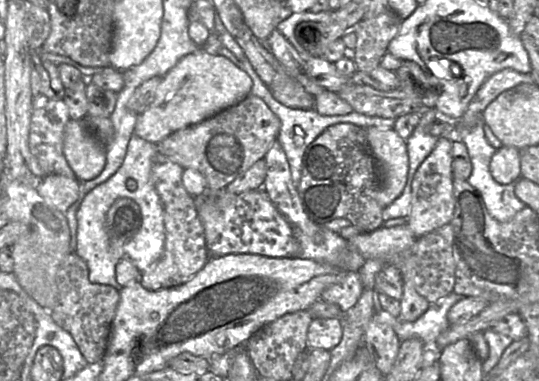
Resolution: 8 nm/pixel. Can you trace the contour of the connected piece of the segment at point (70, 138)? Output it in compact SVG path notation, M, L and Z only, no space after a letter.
M70 119L65 125L63 153L76 178L81 182L96 178L102 172L106 164L106 146L85 127L82 120Z

